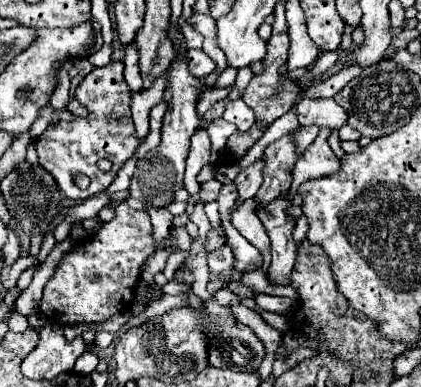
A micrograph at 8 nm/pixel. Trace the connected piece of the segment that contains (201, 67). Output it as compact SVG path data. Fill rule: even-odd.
M187 50L187 66L193 76L209 76L215 68L213 60L203 50Z

